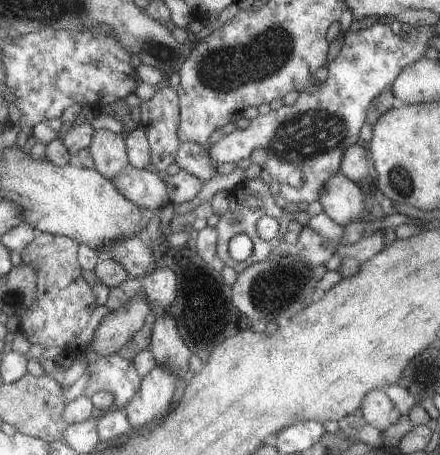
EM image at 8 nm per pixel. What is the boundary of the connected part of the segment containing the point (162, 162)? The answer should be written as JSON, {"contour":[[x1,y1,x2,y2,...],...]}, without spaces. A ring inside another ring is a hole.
{"contour":[[164,86,158,90,151,99,142,103,141,126,148,132,151,144,153,145,153,164,158,170,166,170,170,165,177,162,177,153,183,146,179,134,181,126,181,95,179,88]]}

